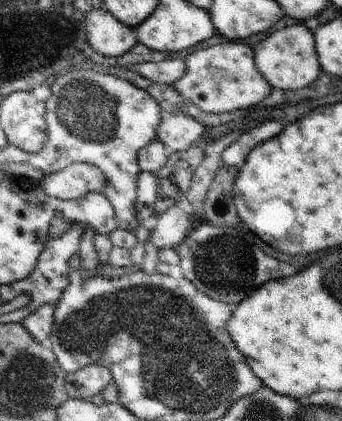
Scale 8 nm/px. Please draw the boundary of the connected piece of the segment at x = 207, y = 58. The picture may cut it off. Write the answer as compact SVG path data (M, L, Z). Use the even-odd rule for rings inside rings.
M229 41L208 49L201 49L187 55L183 61L187 71L179 81L173 83L173 89L183 101L201 109L203 113L226 113L261 104L271 93L271 85L255 67L253 49L240 42Z

